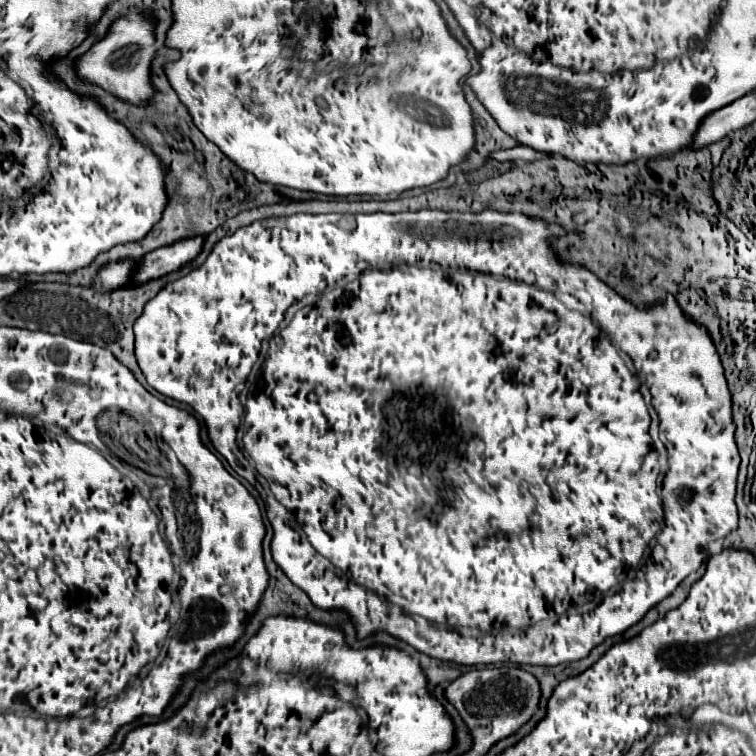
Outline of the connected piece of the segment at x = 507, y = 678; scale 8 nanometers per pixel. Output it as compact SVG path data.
M509 663L503 667L469 671L445 689L445 699L459 711L461 719L469 727L473 739L471 749L489 749L499 739L515 733L535 713L539 695L537 679Z

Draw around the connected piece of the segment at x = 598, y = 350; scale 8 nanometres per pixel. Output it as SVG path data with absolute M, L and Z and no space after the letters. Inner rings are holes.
M423 209L423 211L415 211L415 213L371 213L371 215L337 215L337 213L329 213L329 215L289 215L289 217L279 217L279 219L267 219L267 221L255 221L253 225L249 227L243 227L243 229L237 229L231 237L223 237L215 247L213 251L209 253L207 261L193 269L189 275L169 283L167 287L163 287L151 301L147 301L141 317L135 321L133 325L133 331L135 331L135 355L137 355L137 363L147 379L147 383L159 391L161 395L165 397L171 397L175 401L181 401L181 403L187 403L191 405L203 419L207 431L209 431L209 439L213 443L213 447L227 459L227 463L231 465L231 469L241 475L243 479L247 479L257 491L263 491L263 488L257 483L257 477L255 477L255 471L253 467L249 465L247 457L243 455L243 451L255 461L255 467L257 471L269 481L271 485L271 493L275 495L275 499L287 507L289 513L295 515L297 523L301 525L301 533L307 535L307 541L309 545L301 543L300 535L292 534L290 528L285 525L285 521L282 519L276 519L275 511L267 506L267 517L272 524L273 539L271 542L271 552L273 560L283 569L283 573L299 587L307 593L307 597L313 601L313 605L317 605L319 609L323 611L331 611L331 609L339 609L339 611L345 611L351 619L353 619L353 625L357 629L357 639L365 639L365 637L371 637L373 633L377 631L385 631L389 633L391 637L395 639L401 639L409 645L413 645L417 651L433 657L433 659L439 659L439 661L453 661L453 663L459 663L459 665L489 665L489 663L517 663L517 665L541 665L541 667L553 667L553 665L561 665L561 663L573 663L573 661L579 661L583 657L589 655L589 651L597 645L601 645L607 637L613 637L613 635L619 635L623 631L627 631L629 627L633 627L635 623L639 623L645 613L655 607L659 601L663 601L665 597L669 597L677 585L693 571L699 569L699 565L707 559L707 547L711 541L715 539L723 539L727 537L733 529L737 529L737 505L735 505L735 481L737 481L737 469L739 469L739 451L737 451L737 443L735 443L735 421L733 421L733 413L731 413L731 391L727 387L727 379L723 375L723 365L721 365L721 359L719 359L719 353L713 345L713 339L711 335L707 333L707 329L699 323L695 323L693 319L689 319L677 305L675 297L669 295L667 297L667 303L653 303L649 307L635 307L633 303L625 301L617 291L613 291L611 287L607 287L597 275L593 275L589 269L581 267L581 265L567 265L567 263L561 263L553 249L551 249L551 239L559 239L559 237L565 237L567 231L557 225L557 223L549 223L549 221L543 221L543 219L537 219L537 217L527 217L523 213L501 213L501 211L479 211L479 213L461 213L461 211L431 211L431 209ZM559 293L565 293L565 295L571 295L575 297L583 307L585 307L585 313L579 313L579 311L573 311L573 309L567 309L565 303L561 303L557 299ZM305 295L315 295L317 301L311 303L311 305L305 305L303 309L299 309L293 319L289 321L287 325L287 333L285 333L285 327L281 329L281 321L283 321L283 313L287 307L291 307L293 303L301 301ZM275 337L275 343L273 343L273 349L269 350L269 343ZM619 349L625 351L633 365L635 365L635 373L629 371L629 367L625 365L625 359L619 355ZM255 363L252 370L261 369L261 391L259 389L249 389L249 397L245 401L245 407L243 407L243 417L245 417L245 435L243 435L243 451L237 447L237 441L235 441L235 435L237 435L237 425L241 421L241 401L239 401L239 395L245 387L245 381L247 381L247 375L251 371L251 365ZM645 383L649 389L651 389L651 395L653 395L653 405L657 407L657 413L659 413L659 437L661 441L665 443L667 451L669 451L669 471L663 479L663 501L661 497L655 493L655 481L659 477L659 463L657 463L657 455L655 455L655 449L653 449L653 443L651 437L649 437L649 425L651 425L651 417L649 417L649 411L647 411L647 405L643 399L643 395L639 393L639 385ZM657 537L657 547L653 551L653 559L659 561L659 563L653 563L649 561L643 569L639 569L635 573L635 579L633 581L625 581L625 575L627 571L635 569L643 557L643 551L645 547L649 545L649 541Z

